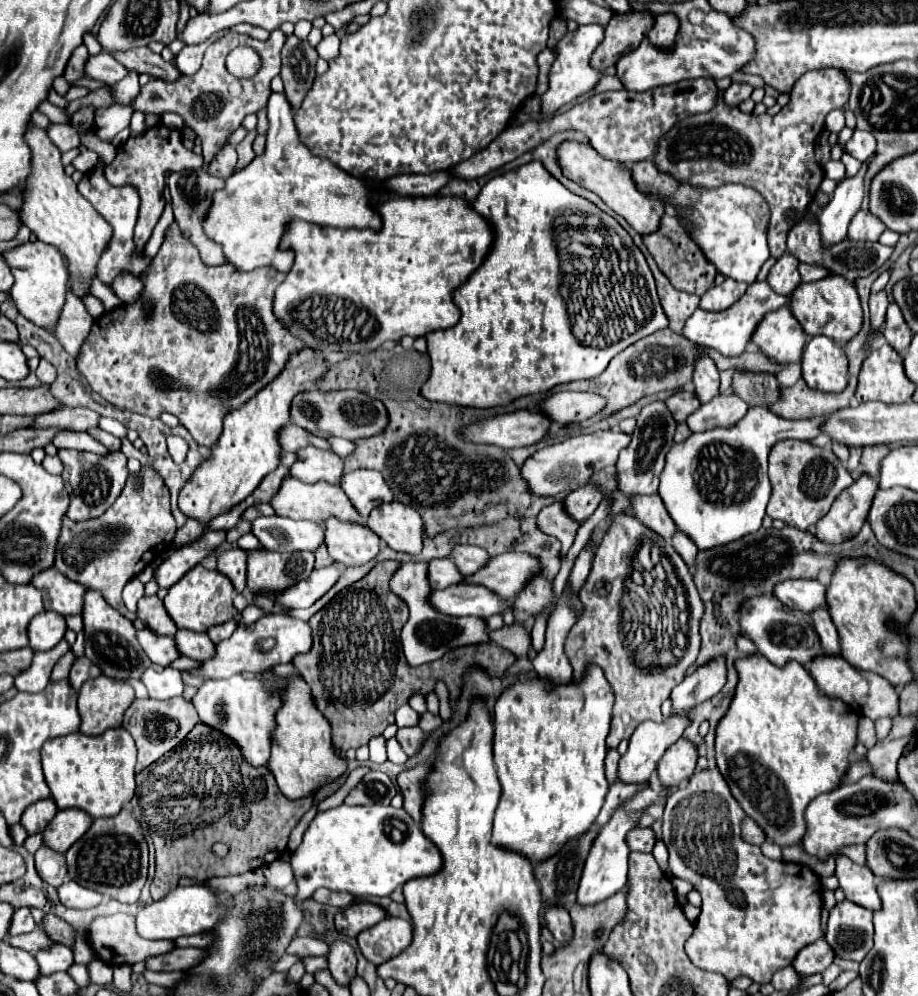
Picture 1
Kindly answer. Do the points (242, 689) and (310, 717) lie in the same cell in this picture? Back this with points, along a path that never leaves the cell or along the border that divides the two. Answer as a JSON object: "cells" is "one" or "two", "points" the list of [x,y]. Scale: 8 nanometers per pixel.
{"cells":"two","points":[[259,676],[263,686],[268,691],[278,691],[281,699],[281,705],[275,712],[276,726],[271,736],[270,758],[267,765]]}

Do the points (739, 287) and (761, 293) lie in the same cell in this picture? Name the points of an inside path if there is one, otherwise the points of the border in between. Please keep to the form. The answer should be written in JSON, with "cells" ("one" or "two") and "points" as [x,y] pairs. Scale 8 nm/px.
{"cells":"two","points":[[700,307],[703,310],[713,312],[726,310],[734,305],[735,302],[738,302],[739,298],[743,297],[748,285]]}

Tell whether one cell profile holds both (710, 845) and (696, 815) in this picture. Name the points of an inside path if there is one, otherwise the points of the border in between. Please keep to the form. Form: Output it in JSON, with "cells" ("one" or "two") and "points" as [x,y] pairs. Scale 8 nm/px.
{"cells":"one","points":[[708,822]]}

